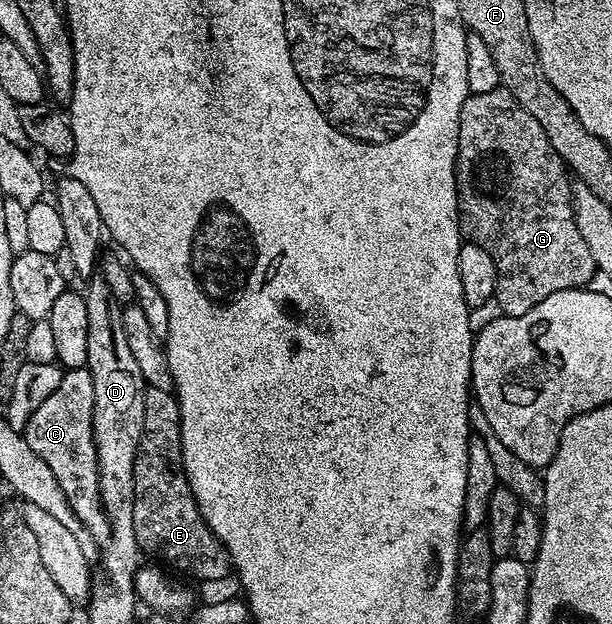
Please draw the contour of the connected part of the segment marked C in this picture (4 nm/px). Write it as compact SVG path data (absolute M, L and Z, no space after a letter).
M87 369L64 373L57 392L41 403L27 421L25 437L29 448L45 460L49 472L57 480L73 516L89 531L96 543L102 544L111 535L111 521L99 499L99 457L93 436L93 376Z

